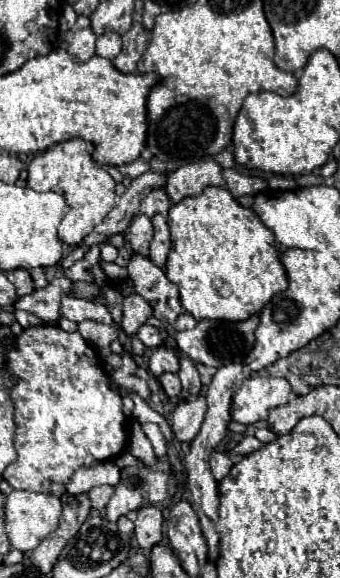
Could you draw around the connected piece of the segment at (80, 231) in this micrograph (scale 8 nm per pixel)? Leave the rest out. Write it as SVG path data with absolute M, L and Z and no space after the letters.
M72 138L36 154L28 164L28 186L38 192L62 192L70 206L70 212L64 216L58 228L58 236L66 244L82 244L84 236L88 236L94 226L100 224L104 216L114 208L116 182L104 168L100 168L92 160L92 150L94 146L90 142L82 138Z

